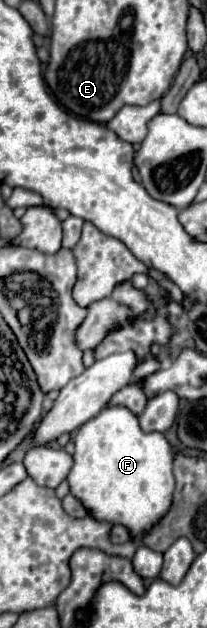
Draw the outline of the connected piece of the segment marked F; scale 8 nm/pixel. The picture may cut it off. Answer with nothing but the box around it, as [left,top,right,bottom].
[67,408,173,538]

